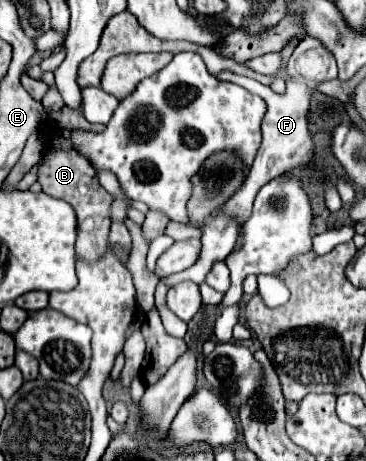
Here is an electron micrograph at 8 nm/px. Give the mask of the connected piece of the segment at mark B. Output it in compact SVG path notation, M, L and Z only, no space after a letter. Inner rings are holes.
M77 150L55 152L39 168L39 182L41 182L45 194L69 202L73 206L73 210L77 212L77 244L75 244L77 258L87 262L87 264L97 262L105 254L105 250L109 246L111 202L113 202L113 198L99 184L93 164L89 160L85 160L85 156L81 156Z

